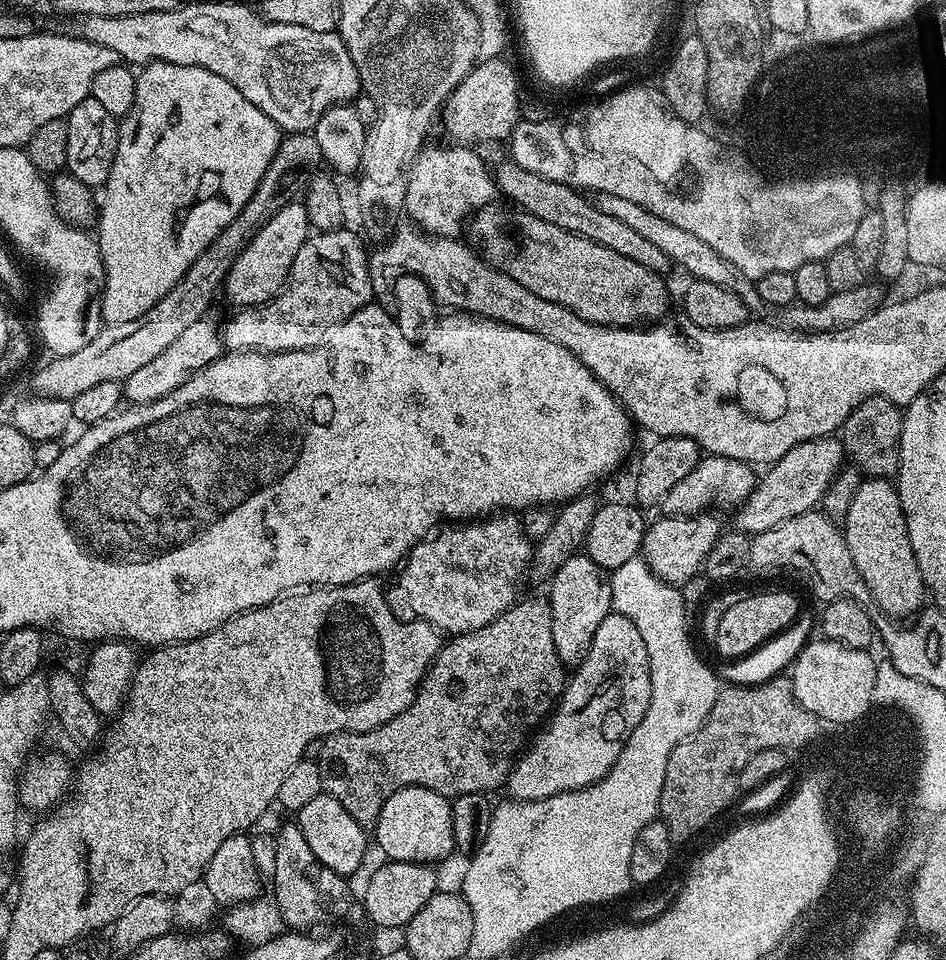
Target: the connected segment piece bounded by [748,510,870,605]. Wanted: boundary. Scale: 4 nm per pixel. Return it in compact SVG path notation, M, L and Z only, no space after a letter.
M819 510L786 518L765 532L755 533L748 546L748 560L756 568L785 568L793 572L820 602L851 598L867 605L870 597L866 582L850 558L841 525Z

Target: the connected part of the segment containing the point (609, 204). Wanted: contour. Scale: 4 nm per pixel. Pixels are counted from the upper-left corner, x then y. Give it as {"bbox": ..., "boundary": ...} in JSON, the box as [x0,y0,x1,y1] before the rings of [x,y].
{"bbox":[590,192,765,314],"boundary":[[[598,192],[591,197],[590,202],[598,210],[603,210],[605,214],[611,214],[614,218],[626,222],[626,226],[631,226],[635,232],[642,234],[642,238],[647,238],[654,246],[658,246],[658,250],[662,250],[662,254],[666,254],[677,269],[685,268],[692,280],[705,280],[714,282],[716,286],[729,288],[734,294],[738,294],[738,298],[742,298],[749,313],[756,314],[759,308],[765,307],[764,300],[758,294],[755,283],[740,275],[734,266],[730,266],[730,262],[726,262],[716,250],[706,246],[706,242],[694,238],[694,234],[689,234],[687,230],[682,230],[680,227],[666,222],[666,218],[658,218],[658,214],[638,206],[638,202],[629,202],[627,198],[621,198],[619,194]]]}

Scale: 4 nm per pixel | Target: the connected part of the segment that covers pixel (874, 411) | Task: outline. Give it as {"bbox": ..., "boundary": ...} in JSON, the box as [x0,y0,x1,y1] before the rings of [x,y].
{"bbox":[842,396,903,480],"boundary":[[[871,396],[863,400],[852,411],[850,418],[846,418],[842,429],[842,443],[847,459],[865,477],[892,480],[900,471],[900,435],[903,421],[901,405],[890,402],[885,396]]]}

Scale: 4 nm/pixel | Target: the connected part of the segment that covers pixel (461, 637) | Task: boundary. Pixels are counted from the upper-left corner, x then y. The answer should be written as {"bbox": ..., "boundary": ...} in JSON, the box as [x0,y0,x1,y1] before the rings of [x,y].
{"bbox":[319,598,566,830],"boundary":[[[540,598],[540,600],[524,599],[517,599],[516,603],[507,608],[504,615],[498,617],[494,622],[490,622],[473,632],[453,635],[449,639],[452,641],[449,644],[447,641],[441,647],[440,653],[438,653],[436,659],[433,660],[432,665],[428,668],[424,681],[416,692],[414,702],[402,714],[390,718],[390,722],[386,722],[374,730],[335,732],[333,736],[324,737],[324,745],[322,746],[322,754],[319,761],[324,792],[329,796],[338,798],[338,802],[342,802],[342,806],[346,806],[346,811],[354,817],[354,822],[361,824],[365,830],[371,829],[375,825],[382,806],[386,806],[386,798],[390,798],[390,794],[394,794],[399,788],[413,786],[435,788],[442,790],[445,796],[455,798],[471,792],[488,794],[491,788],[496,788],[499,784],[501,787],[507,781],[508,773],[512,771],[513,764],[516,763],[522,749],[525,747],[526,736],[524,740],[524,731],[527,730],[528,724],[537,723],[536,725],[539,725],[553,711],[554,705],[559,701],[566,683],[566,669],[563,662],[558,658],[558,650],[554,650],[552,605],[544,598]]]}

